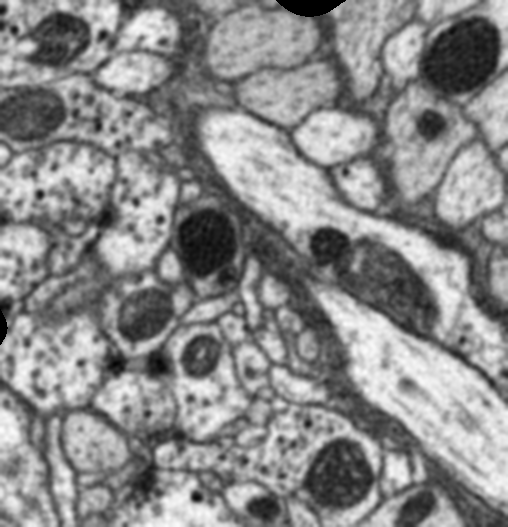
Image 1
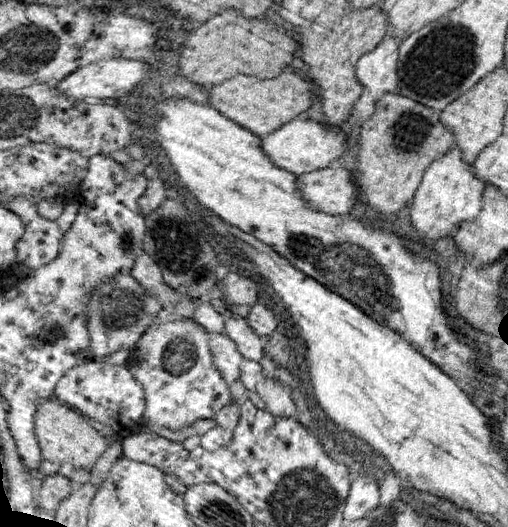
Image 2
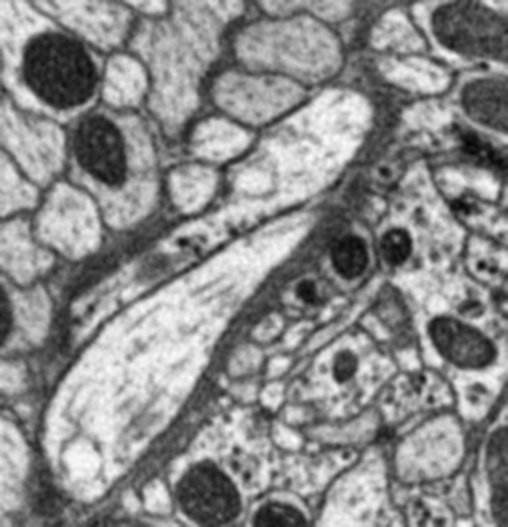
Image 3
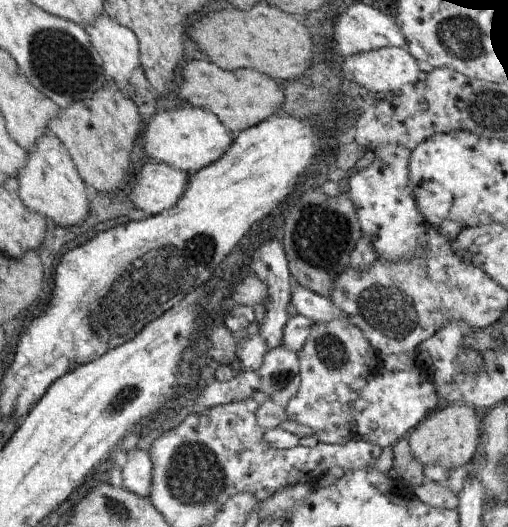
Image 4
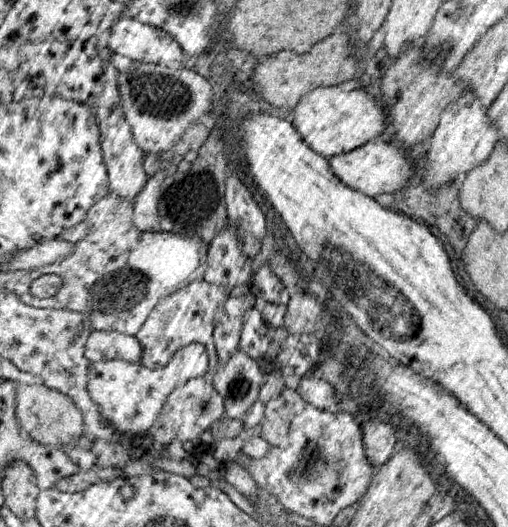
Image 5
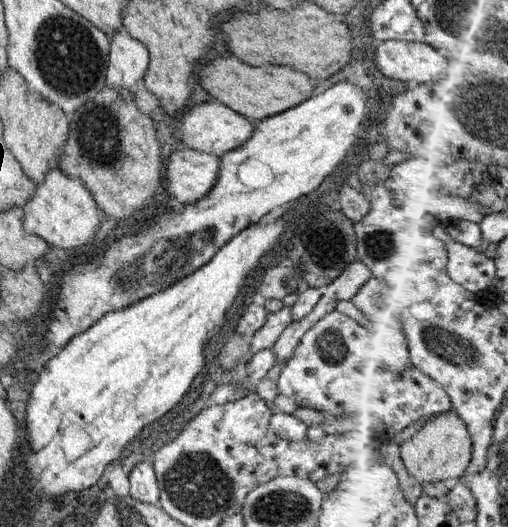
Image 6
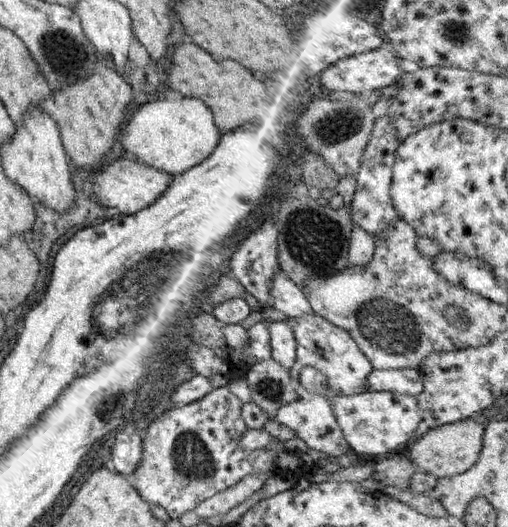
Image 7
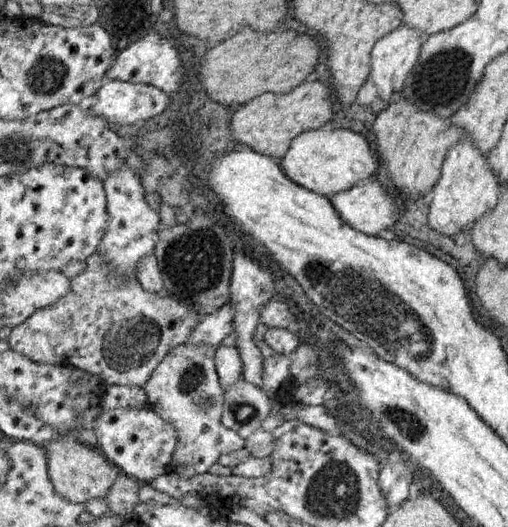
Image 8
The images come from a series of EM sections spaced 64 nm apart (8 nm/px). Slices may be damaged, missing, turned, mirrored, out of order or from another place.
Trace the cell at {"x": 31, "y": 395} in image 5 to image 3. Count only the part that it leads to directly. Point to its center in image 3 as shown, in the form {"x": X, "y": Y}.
{"x": 434, "y": 451}

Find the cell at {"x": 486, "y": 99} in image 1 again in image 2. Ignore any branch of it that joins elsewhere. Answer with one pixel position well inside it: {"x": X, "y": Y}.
{"x": 477, "y": 119}

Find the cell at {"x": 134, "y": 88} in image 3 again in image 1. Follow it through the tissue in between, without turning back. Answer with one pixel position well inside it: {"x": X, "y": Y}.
{"x": 405, "y": 52}

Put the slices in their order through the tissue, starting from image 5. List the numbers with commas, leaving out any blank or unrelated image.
5, 7, 8, 4, 1, 2, 6, 3

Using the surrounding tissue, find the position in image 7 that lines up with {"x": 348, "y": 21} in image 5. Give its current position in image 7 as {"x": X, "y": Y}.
{"x": 169, "y": 25}

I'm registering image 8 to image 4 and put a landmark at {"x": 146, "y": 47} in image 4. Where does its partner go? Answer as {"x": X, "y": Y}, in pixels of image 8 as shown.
{"x": 358, "y": 68}

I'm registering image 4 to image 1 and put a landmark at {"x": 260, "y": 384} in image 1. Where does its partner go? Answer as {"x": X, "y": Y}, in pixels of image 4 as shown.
{"x": 274, "y": 386}

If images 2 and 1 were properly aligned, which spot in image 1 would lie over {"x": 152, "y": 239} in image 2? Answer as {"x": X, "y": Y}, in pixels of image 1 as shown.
{"x": 180, "y": 244}

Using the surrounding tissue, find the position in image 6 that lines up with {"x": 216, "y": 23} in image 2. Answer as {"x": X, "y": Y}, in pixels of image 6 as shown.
{"x": 310, "y": 15}

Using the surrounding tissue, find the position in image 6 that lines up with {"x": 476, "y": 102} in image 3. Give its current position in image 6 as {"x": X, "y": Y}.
{"x": 472, "y": 110}

